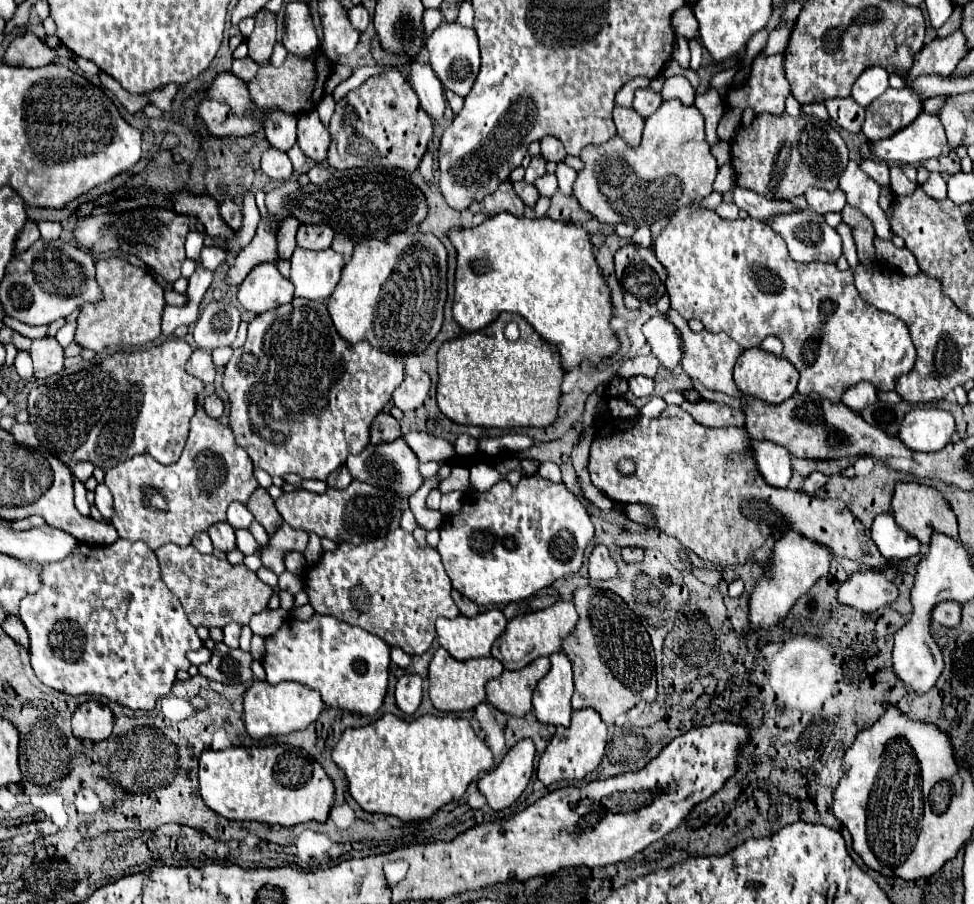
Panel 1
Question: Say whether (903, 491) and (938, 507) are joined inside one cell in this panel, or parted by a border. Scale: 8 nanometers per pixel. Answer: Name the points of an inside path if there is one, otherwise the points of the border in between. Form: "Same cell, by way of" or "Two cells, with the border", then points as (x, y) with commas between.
Same cell, by way of (909, 500)

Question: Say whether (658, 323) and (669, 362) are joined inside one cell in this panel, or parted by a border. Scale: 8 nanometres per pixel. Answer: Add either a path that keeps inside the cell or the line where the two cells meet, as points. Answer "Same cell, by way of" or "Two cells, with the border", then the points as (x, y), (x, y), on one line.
Same cell, by way of (661, 343)

